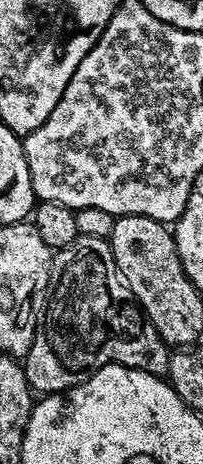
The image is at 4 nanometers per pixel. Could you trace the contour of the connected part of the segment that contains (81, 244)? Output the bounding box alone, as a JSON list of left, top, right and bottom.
[24,235,171,396]

